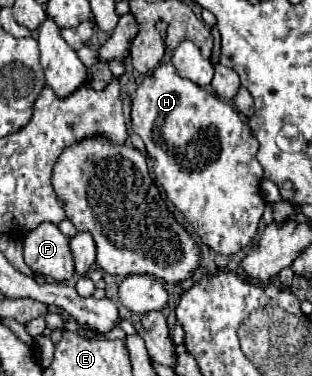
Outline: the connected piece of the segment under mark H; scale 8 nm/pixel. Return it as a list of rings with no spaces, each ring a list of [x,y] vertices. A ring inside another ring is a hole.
[[[160,63],[154,73],[140,83],[136,97],[132,99],[132,131],[138,133],[146,143],[156,181],[162,185],[166,197],[174,203],[174,207],[184,213],[186,221],[194,227],[202,243],[206,243],[214,253],[234,255],[254,239],[266,205],[260,193],[264,173],[256,159],[258,141],[234,107],[230,107],[214,93],[198,87],[196,83],[178,77],[172,63]],[[198,137],[202,143],[200,155],[188,159],[186,147],[190,143],[196,143]]]

